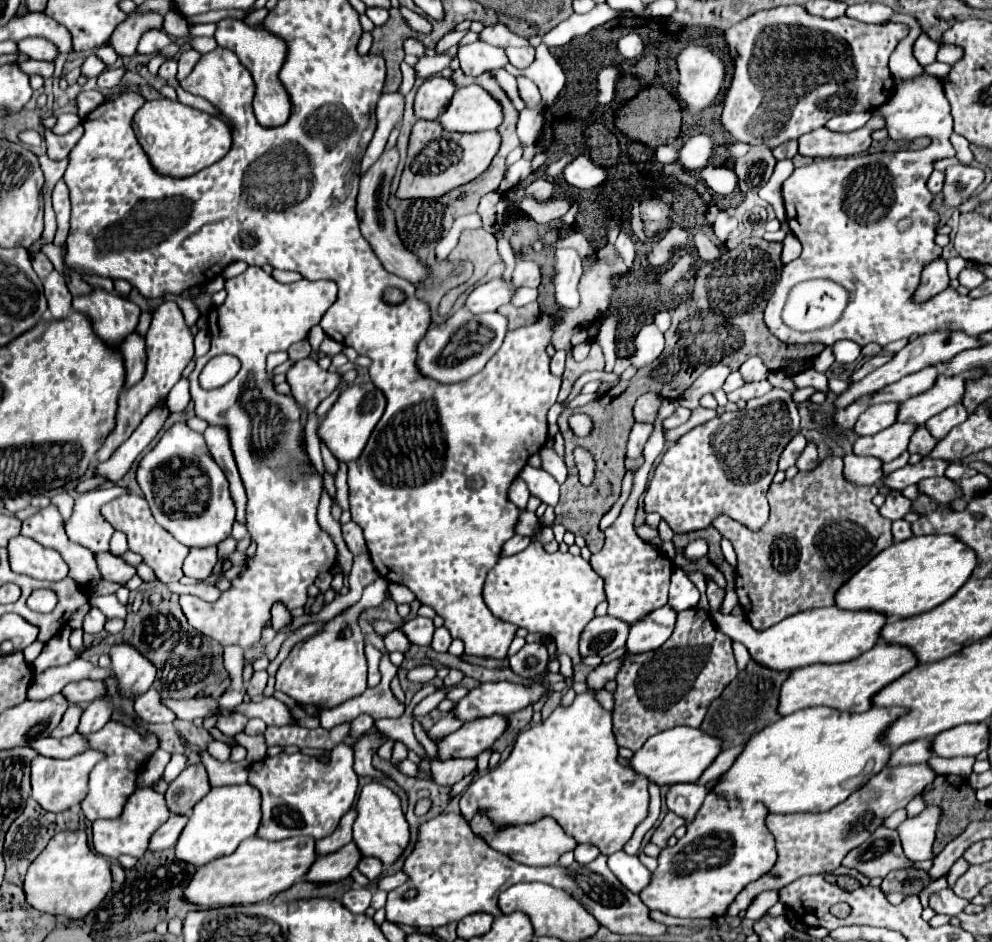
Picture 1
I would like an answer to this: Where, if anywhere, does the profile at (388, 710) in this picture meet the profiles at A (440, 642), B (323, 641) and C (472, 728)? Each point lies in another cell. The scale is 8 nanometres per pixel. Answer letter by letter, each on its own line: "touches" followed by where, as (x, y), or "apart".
A: apart
B: touches (344, 701)
C: apart

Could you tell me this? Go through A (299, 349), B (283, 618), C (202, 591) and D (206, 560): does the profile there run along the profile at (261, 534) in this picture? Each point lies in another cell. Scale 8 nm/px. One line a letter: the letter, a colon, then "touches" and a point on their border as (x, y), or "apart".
A: touches (296, 342)
B: touches (273, 606)
C: touches (200, 597)
D: apart

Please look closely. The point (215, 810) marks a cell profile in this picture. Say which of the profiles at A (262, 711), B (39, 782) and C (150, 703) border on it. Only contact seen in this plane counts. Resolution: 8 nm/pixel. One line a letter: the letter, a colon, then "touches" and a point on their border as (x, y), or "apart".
A: apart
B: apart
C: apart

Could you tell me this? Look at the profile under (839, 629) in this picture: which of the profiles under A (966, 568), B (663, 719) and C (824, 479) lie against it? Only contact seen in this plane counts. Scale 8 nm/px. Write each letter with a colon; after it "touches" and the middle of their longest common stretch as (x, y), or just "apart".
A: touches (862, 610)
B: touches (719, 628)
C: touches (782, 619)

